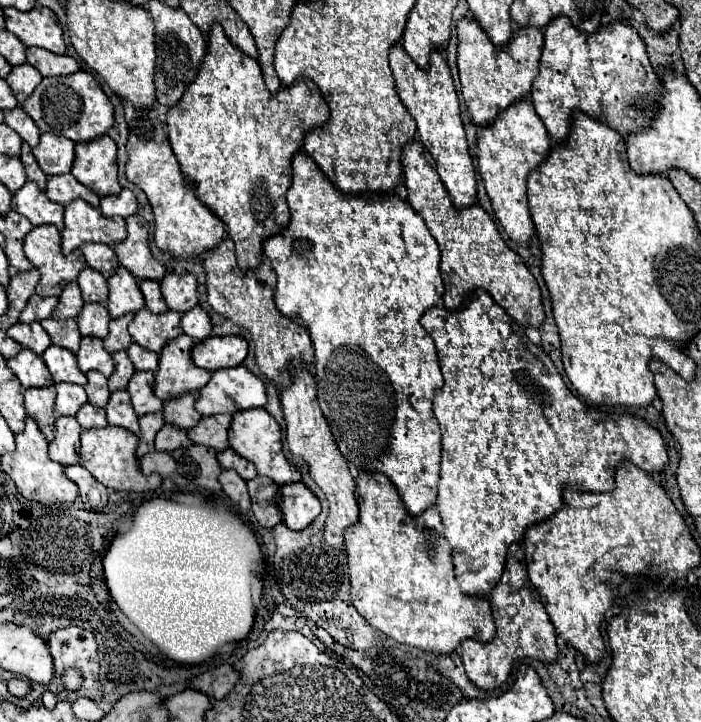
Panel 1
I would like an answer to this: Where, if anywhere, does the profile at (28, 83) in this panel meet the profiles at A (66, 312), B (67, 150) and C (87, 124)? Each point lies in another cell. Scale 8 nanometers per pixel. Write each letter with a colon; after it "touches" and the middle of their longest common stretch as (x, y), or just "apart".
A: apart
B: apart
C: touches (32, 92)

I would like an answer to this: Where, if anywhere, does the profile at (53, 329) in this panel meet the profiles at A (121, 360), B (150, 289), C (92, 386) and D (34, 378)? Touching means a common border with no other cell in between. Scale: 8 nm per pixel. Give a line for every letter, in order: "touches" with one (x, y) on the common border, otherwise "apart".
A: apart
B: apart
C: apart
D: apart

